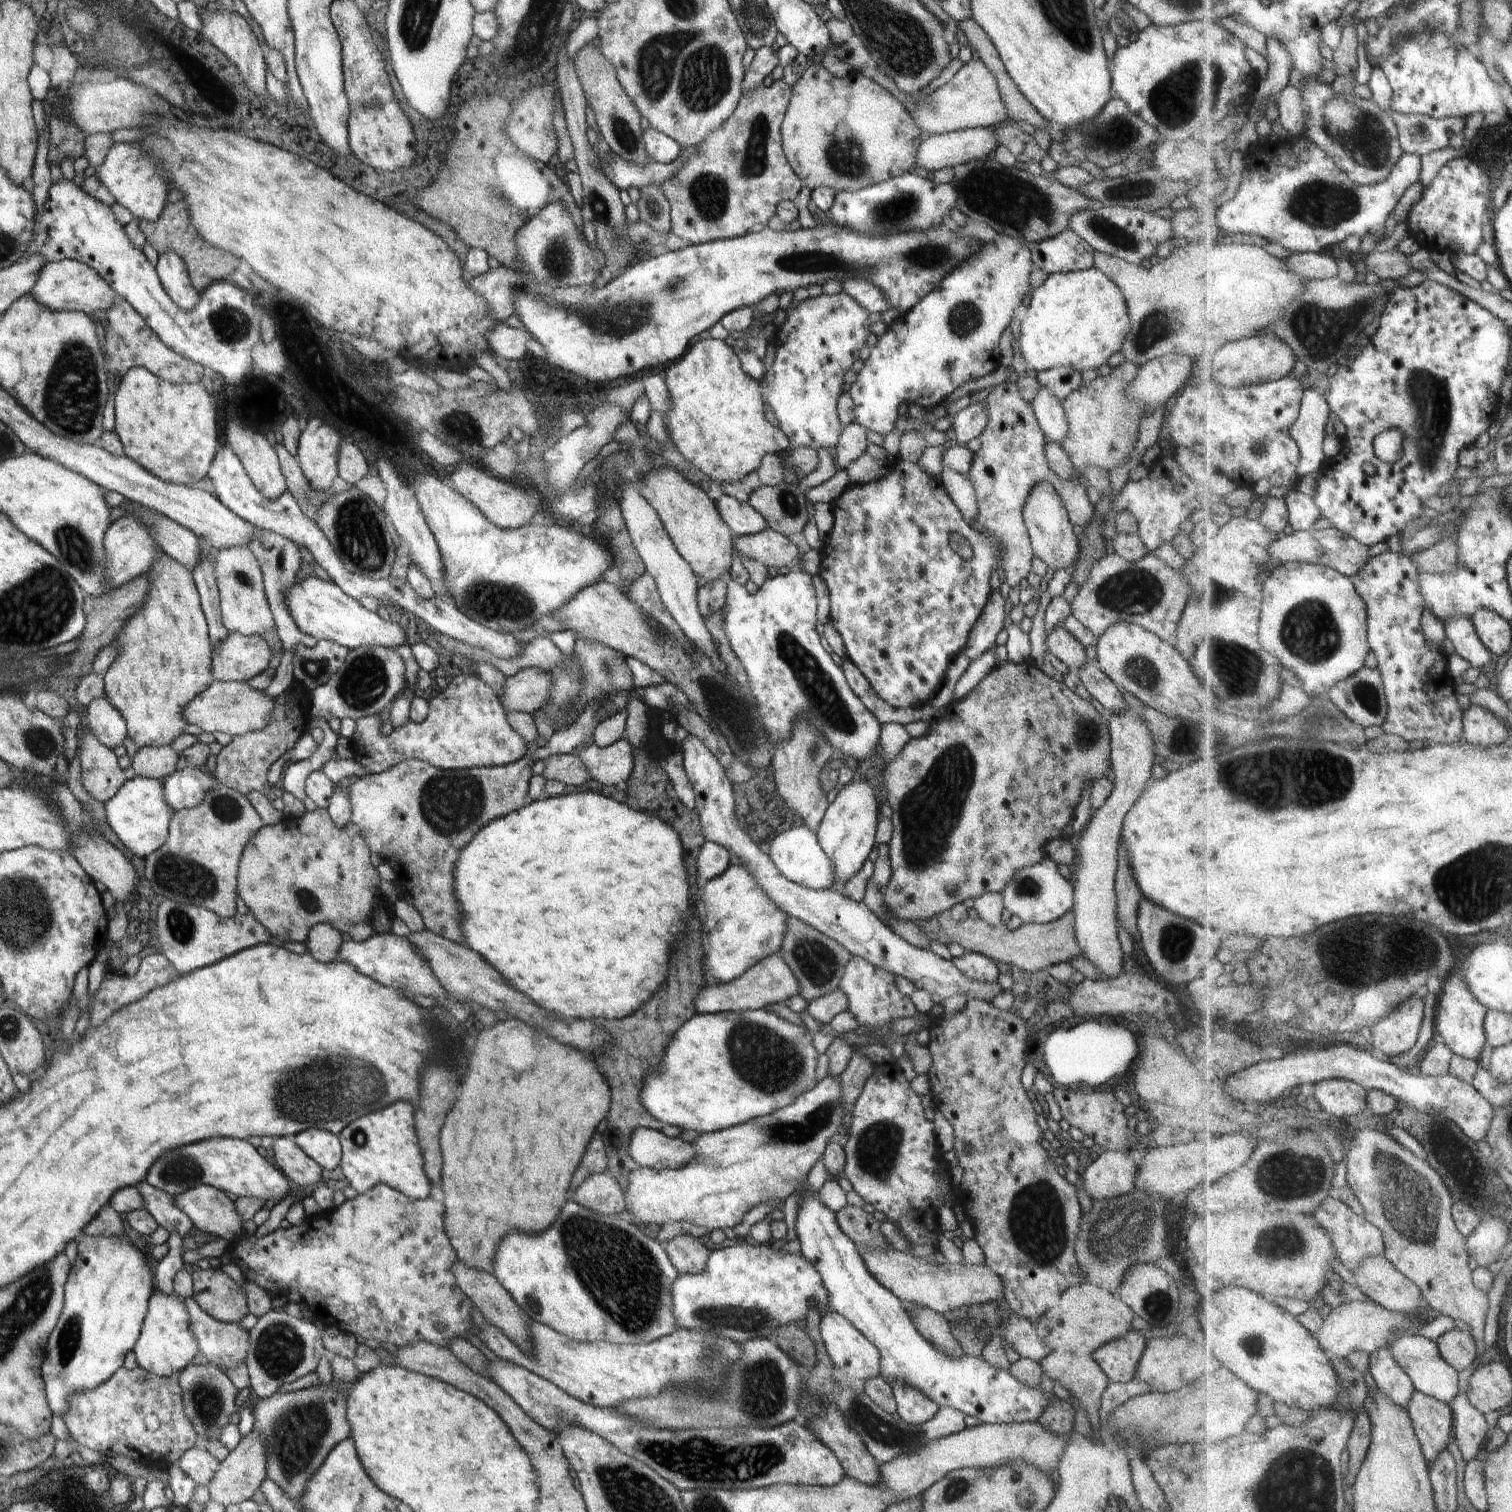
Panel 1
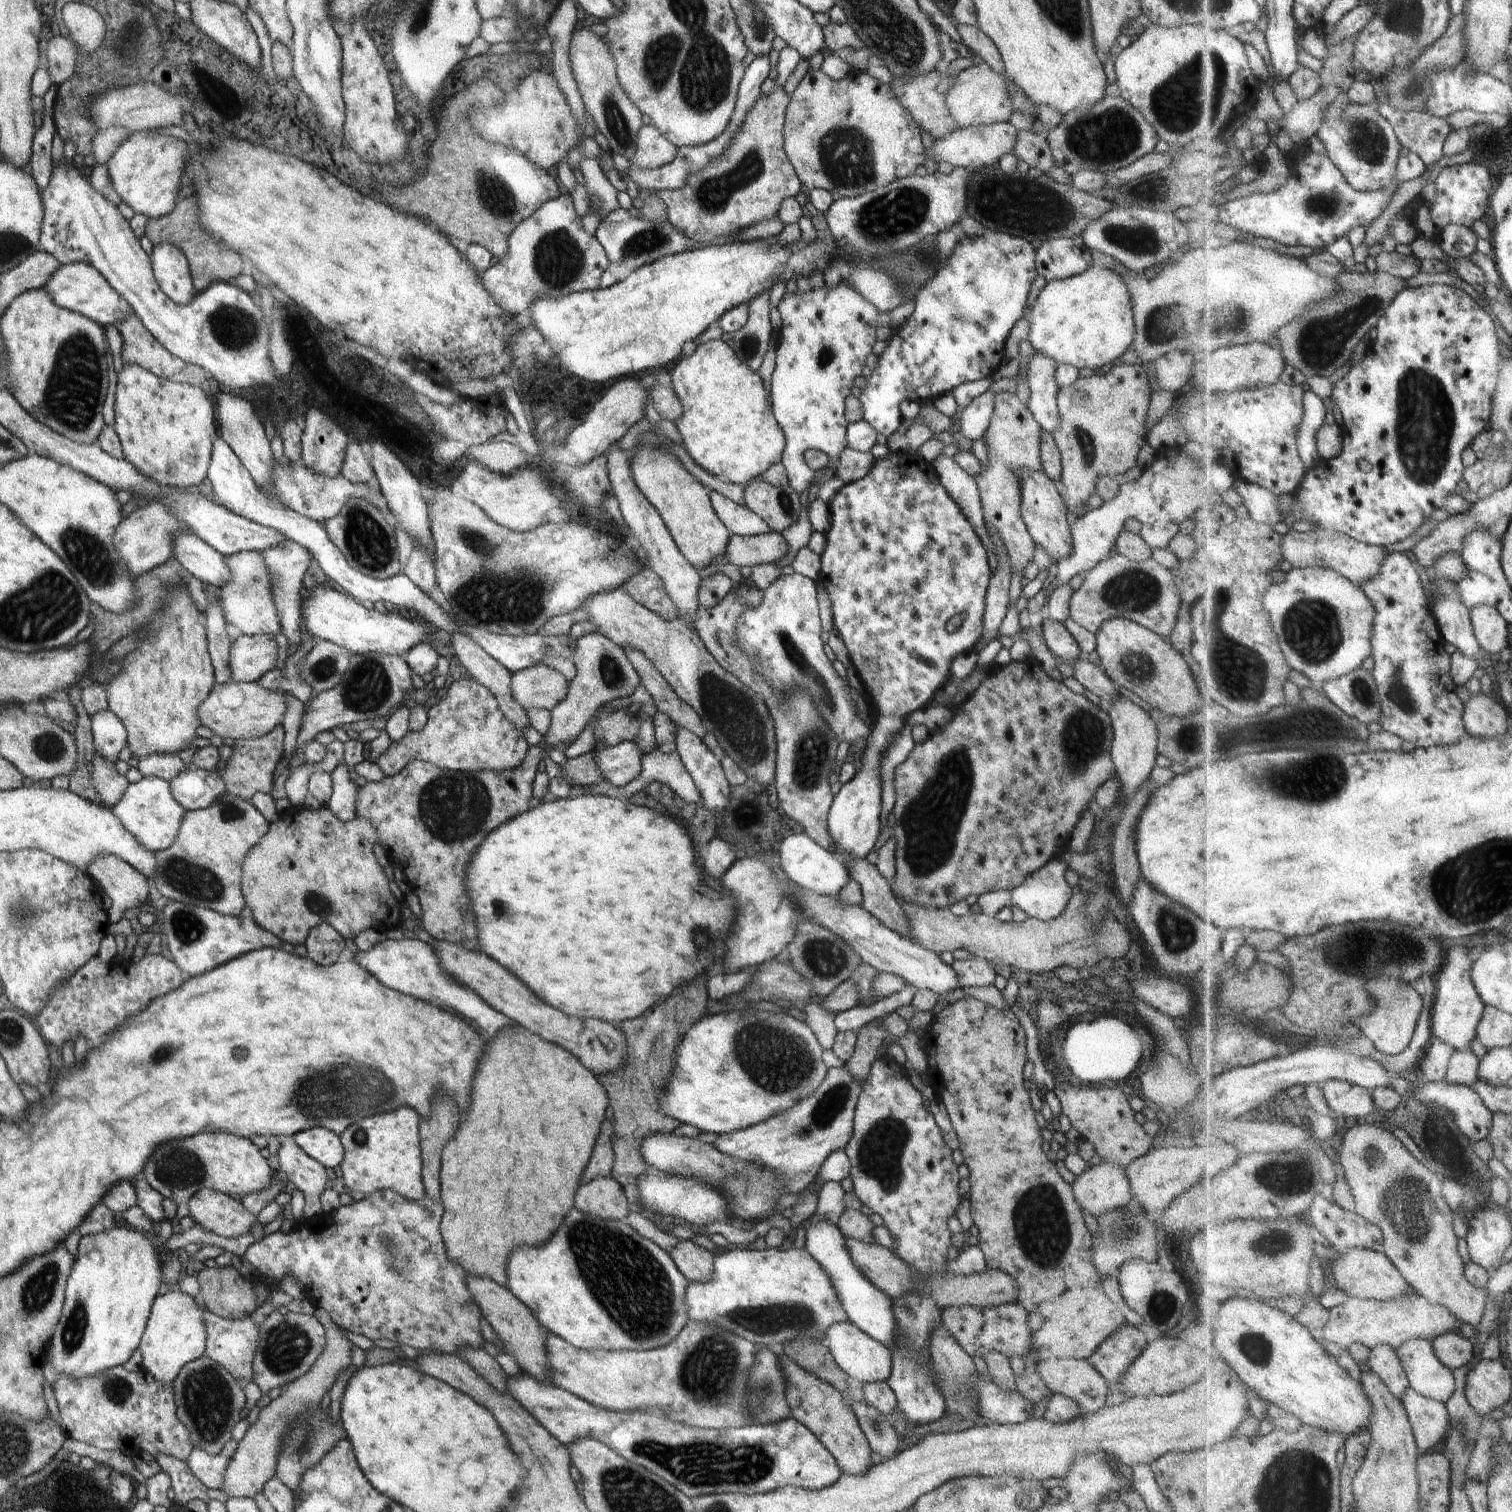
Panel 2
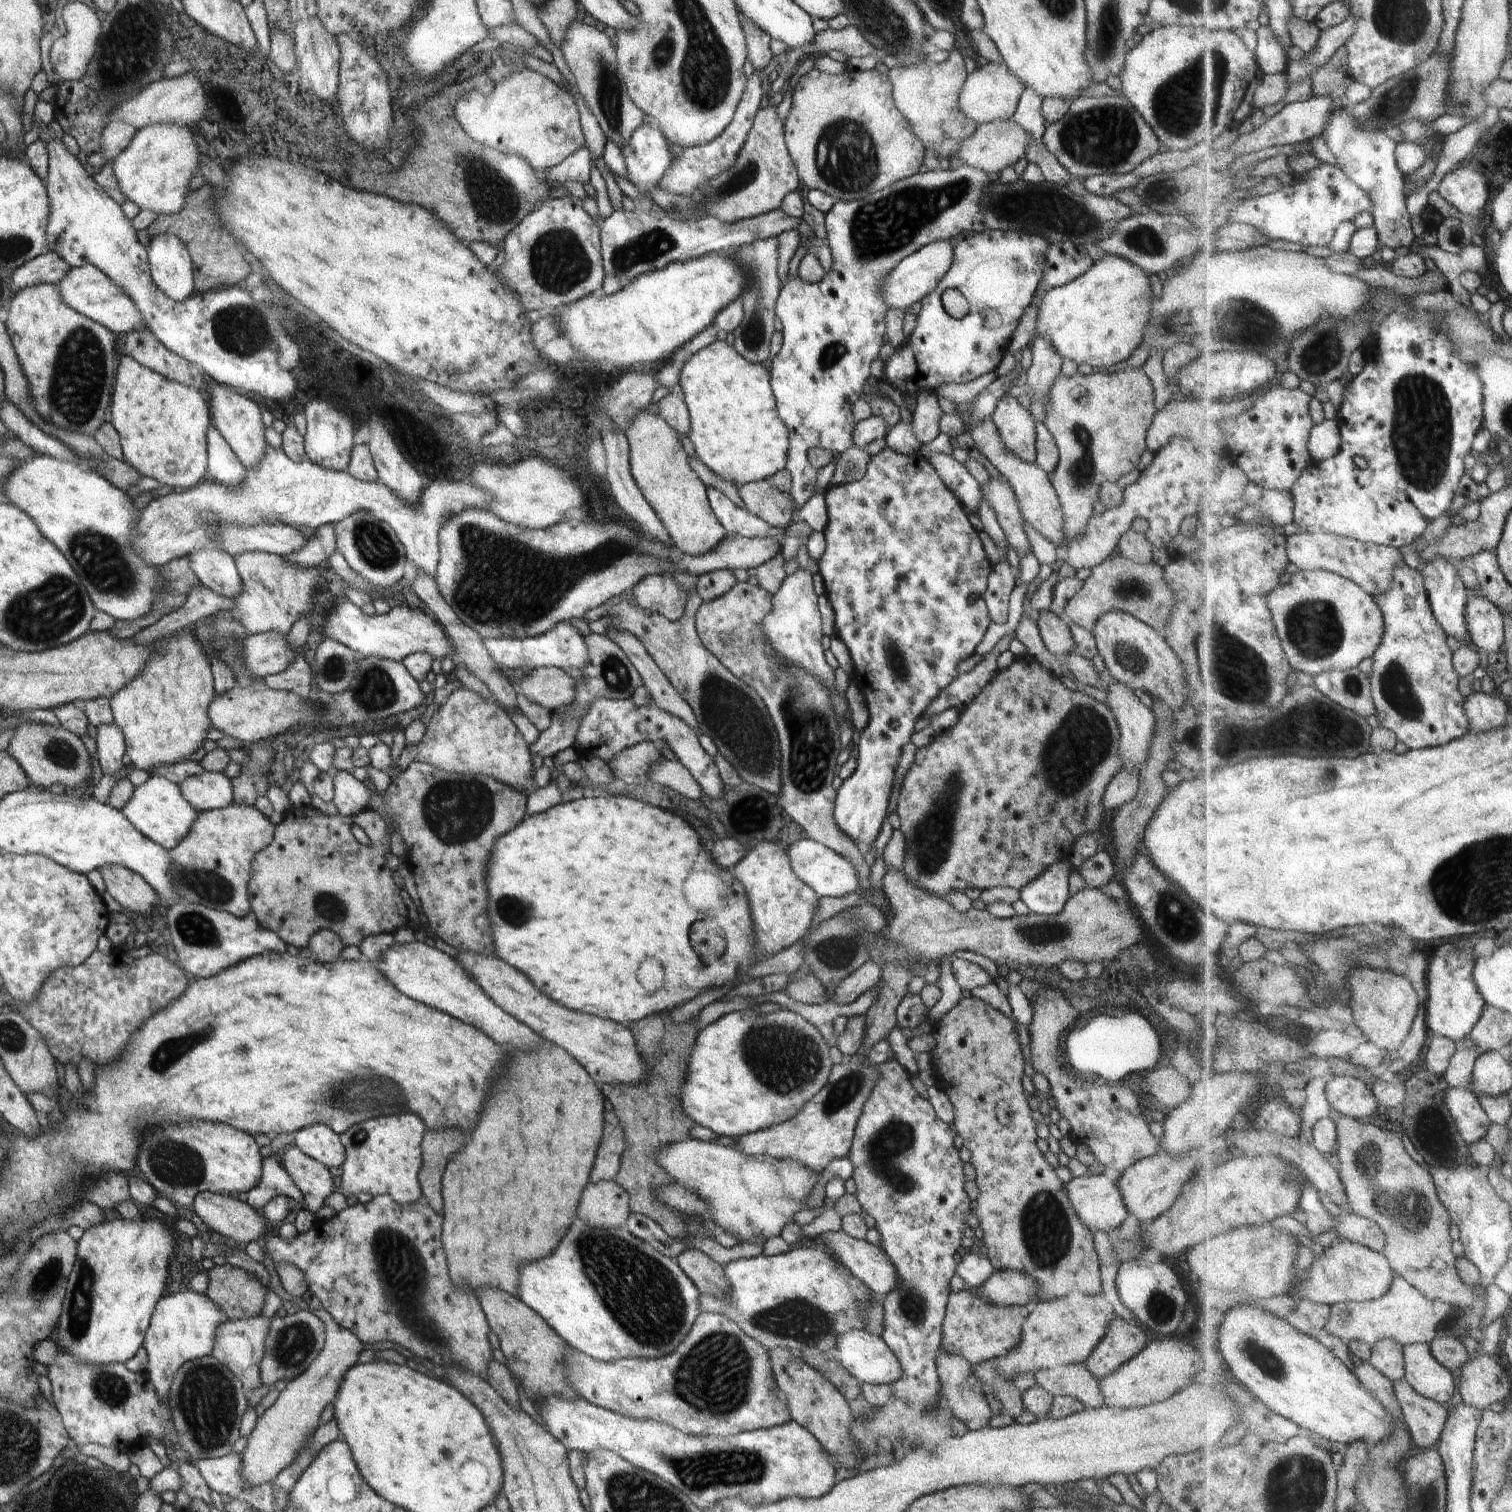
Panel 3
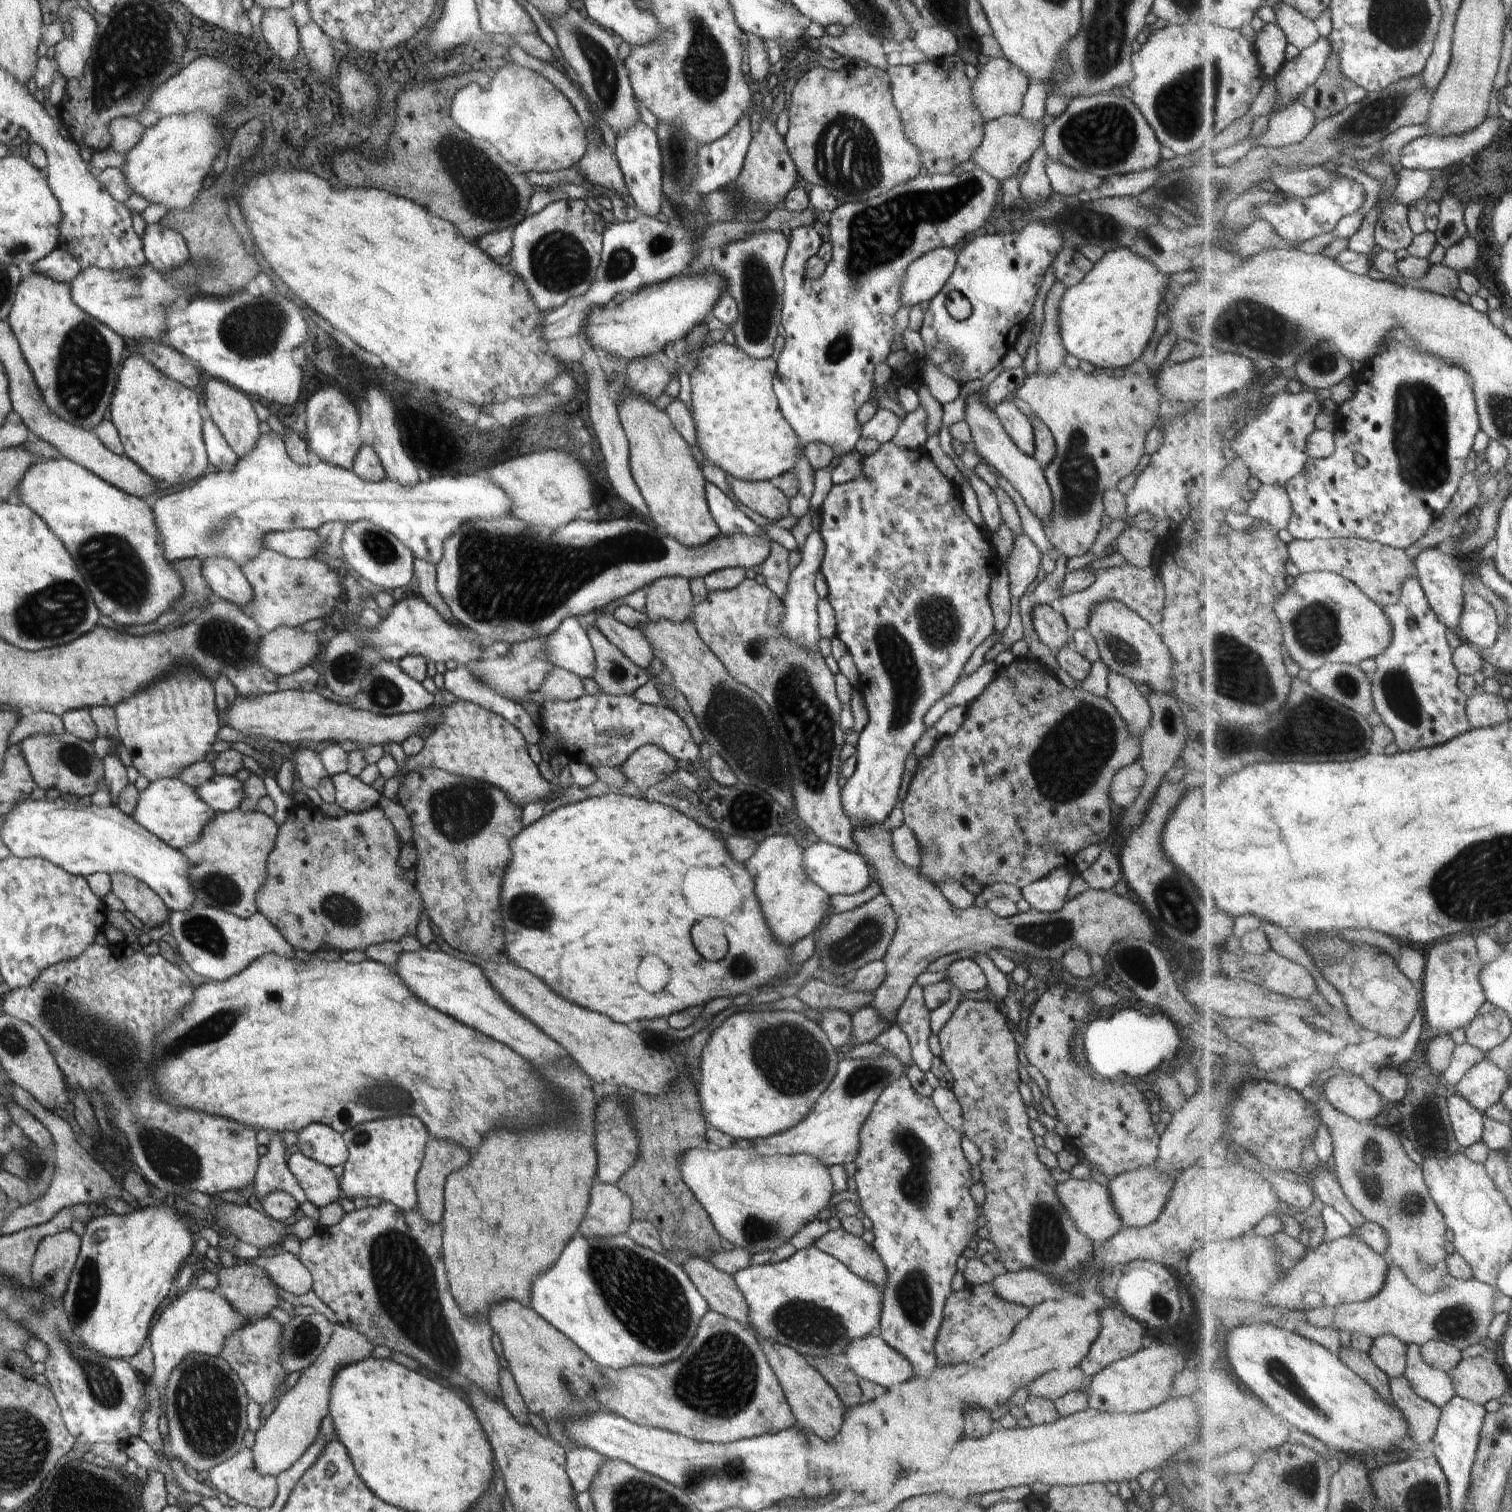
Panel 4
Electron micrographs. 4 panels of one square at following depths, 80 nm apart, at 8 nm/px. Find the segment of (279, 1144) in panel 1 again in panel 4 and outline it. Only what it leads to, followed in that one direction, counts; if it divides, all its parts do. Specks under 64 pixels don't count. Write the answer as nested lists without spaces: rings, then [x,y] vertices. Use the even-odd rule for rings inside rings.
[[[301,1152],[290,1156],[287,1167],[307,1200],[318,1209],[340,1198],[339,1181],[330,1167],[304,1156]]]

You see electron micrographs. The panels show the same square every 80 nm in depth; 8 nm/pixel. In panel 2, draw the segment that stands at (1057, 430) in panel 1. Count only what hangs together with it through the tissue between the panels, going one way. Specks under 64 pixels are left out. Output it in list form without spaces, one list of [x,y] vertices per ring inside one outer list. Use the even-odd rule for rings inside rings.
[[[1034,351],[1029,360],[1026,378],[1031,392],[1027,407],[1035,421],[1050,434],[1059,427],[1057,407],[1059,388],[1055,379],[1057,366],[1058,364],[1053,361],[1053,358],[1045,357],[1042,353]]]

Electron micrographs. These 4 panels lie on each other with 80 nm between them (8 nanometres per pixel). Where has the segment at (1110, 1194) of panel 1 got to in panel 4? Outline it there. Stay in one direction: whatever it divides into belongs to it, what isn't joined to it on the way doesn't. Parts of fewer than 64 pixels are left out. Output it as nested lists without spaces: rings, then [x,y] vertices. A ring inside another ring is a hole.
[[[1068,1179],[1055,1186],[1056,1196],[1063,1204],[1074,1226],[1093,1243],[1103,1243],[1114,1236],[1122,1226],[1119,1215],[1116,1214],[1108,1192],[1107,1184],[1100,1185],[1090,1180]]]

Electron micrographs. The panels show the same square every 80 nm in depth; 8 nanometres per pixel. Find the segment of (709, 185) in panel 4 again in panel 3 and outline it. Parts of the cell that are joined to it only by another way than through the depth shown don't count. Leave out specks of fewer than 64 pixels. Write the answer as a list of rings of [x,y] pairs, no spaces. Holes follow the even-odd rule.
[[[756,70],[746,78],[746,86],[744,86],[744,94],[738,102],[738,107],[734,112],[732,123],[726,126],[726,129],[719,138],[712,140],[709,144],[704,144],[696,147],[682,147],[681,153],[677,156],[675,163],[669,168],[667,173],[659,182],[659,188],[664,188],[672,194],[682,194],[684,197],[690,197],[700,184],[704,184],[706,180],[712,180],[714,176],[722,174],[724,170],[730,170],[730,166],[734,166],[732,162],[736,162],[736,156],[740,154],[746,136],[752,128],[752,122],[756,117],[756,112],[760,109],[762,104],[762,72],[764,70]]]

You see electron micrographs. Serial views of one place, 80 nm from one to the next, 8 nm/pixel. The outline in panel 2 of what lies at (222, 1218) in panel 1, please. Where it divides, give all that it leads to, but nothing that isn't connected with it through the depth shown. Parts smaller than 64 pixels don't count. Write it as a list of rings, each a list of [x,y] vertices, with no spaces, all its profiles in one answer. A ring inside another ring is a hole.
[[[201,1188],[185,1205],[186,1213],[200,1228],[225,1238],[251,1234],[256,1217],[230,1195]]]

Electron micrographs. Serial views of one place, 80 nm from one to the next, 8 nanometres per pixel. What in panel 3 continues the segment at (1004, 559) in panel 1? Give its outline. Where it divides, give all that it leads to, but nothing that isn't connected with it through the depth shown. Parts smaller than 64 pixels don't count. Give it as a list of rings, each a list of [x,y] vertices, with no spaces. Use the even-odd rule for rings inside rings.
[[[1004,394],[991,420],[1010,454],[1022,462],[1036,464],[1036,422],[1029,410],[1020,406],[1015,397]],[[1002,474],[999,479],[991,477],[988,484],[981,485],[981,494],[988,500],[1008,545],[1012,546],[1018,557],[1024,558],[1028,552],[1032,552],[1024,530],[1025,521],[1020,513],[1018,500],[1010,482]]]

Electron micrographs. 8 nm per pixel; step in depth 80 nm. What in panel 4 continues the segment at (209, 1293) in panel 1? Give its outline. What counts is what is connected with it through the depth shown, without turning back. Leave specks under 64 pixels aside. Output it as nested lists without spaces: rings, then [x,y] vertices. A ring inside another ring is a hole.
[[[244,1263],[239,1266],[222,1268],[217,1274],[219,1286],[214,1289],[215,1293],[222,1295],[237,1313],[243,1314],[249,1320],[266,1316],[274,1307],[278,1307],[280,1297],[275,1284],[269,1274],[259,1266],[252,1263]]]

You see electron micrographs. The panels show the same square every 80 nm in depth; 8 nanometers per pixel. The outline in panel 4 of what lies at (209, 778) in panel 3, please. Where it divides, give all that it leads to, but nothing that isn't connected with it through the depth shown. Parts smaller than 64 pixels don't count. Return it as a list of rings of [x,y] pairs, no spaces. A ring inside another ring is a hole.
[[[214,775],[207,783],[199,786],[197,797],[220,813],[229,813],[239,808],[245,794],[243,782],[236,777]]]

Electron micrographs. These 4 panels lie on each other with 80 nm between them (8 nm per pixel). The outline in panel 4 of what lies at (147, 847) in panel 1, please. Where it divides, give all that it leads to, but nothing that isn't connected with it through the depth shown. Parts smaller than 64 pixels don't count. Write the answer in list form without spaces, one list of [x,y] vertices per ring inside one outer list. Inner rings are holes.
[[[163,778],[151,782],[144,792],[139,792],[132,818],[148,832],[160,838],[168,846],[181,851],[195,843],[209,822],[215,818],[215,811],[208,803],[197,797],[197,790],[176,778]]]

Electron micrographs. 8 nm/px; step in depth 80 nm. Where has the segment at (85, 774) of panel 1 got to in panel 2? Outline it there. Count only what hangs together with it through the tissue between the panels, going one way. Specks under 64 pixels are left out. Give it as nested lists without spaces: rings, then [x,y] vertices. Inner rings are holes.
[[[94,750],[94,760],[90,764],[90,778],[92,786],[105,806],[112,807],[128,788],[128,780],[116,772],[116,764],[108,762],[108,758],[102,758]]]

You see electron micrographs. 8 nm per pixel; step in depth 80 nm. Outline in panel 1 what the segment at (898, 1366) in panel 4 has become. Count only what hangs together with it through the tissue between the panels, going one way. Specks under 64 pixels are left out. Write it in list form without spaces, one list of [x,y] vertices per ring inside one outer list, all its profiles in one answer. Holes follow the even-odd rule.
[[[830,1311],[821,1318],[819,1327],[822,1342],[830,1360],[837,1372],[843,1374],[846,1380],[860,1378],[860,1380],[866,1381],[881,1376],[880,1351],[844,1316],[838,1314],[837,1311]]]

